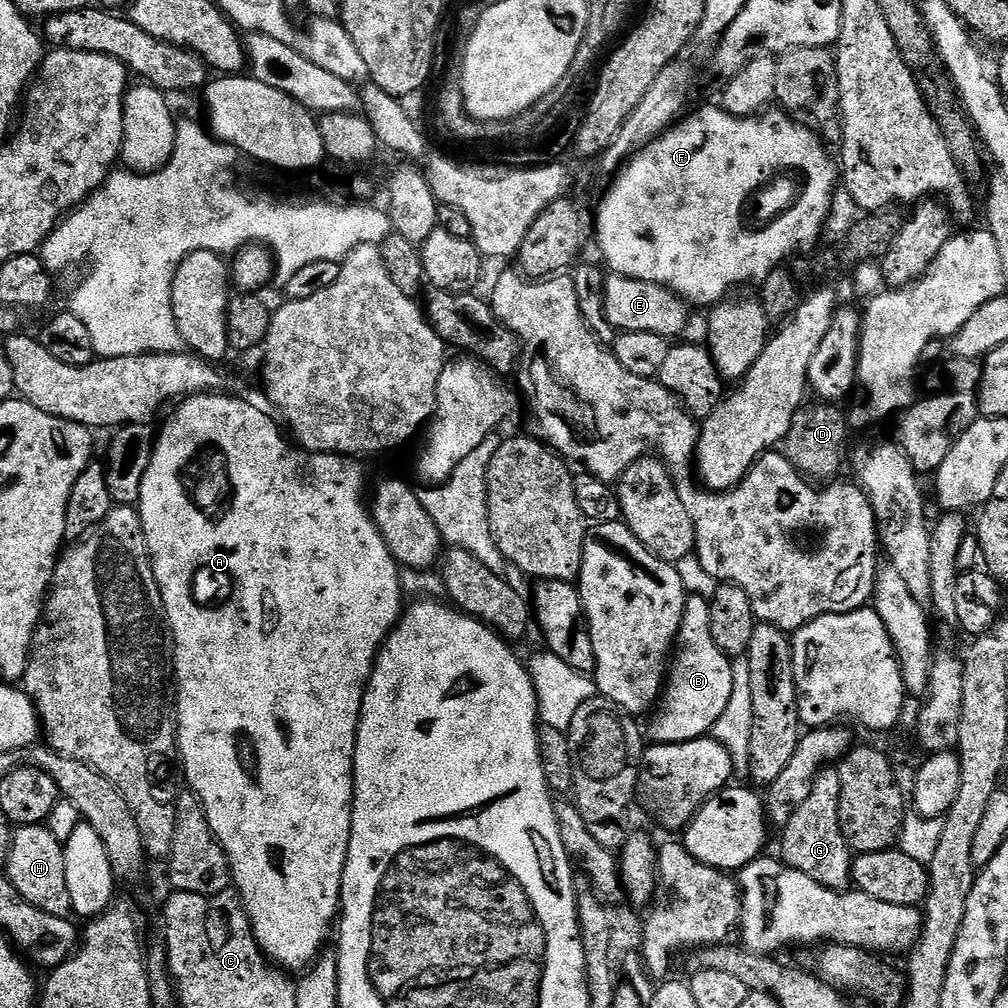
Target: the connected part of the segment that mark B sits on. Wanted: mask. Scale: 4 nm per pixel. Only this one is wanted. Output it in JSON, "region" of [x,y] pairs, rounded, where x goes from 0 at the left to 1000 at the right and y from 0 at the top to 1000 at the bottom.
{"region":[[[684,591],[679,602],[675,629],[669,640],[670,651],[666,656],[657,689],[649,702],[651,711],[647,714],[648,731],[646,733],[652,738],[676,738],[677,736],[701,731],[716,711],[720,700],[724,698],[725,686],[728,685],[726,655],[722,649],[712,643],[712,638],[708,637],[708,631],[705,629],[705,619],[703,596],[697,595],[694,591]]]}

